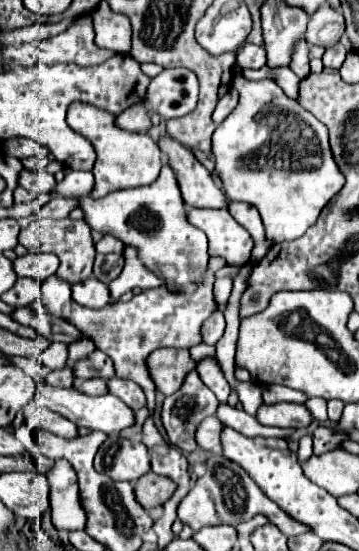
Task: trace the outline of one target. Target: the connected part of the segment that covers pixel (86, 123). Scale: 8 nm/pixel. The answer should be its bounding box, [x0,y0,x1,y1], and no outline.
[67,104,161,198]

